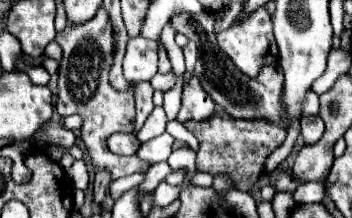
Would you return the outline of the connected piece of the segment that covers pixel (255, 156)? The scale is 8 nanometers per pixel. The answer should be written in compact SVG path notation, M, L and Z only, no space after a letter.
M220 108L212 124L186 122L184 126L198 138L198 144L200 144L200 150L196 156L198 170L208 172L212 176L218 172L226 172L234 178L236 188L240 188L242 192L250 192L258 184L258 180L266 172L268 156L278 146L282 146L287 135L284 128L276 128L274 124L252 124L250 120L232 120L232 116L228 116Z

